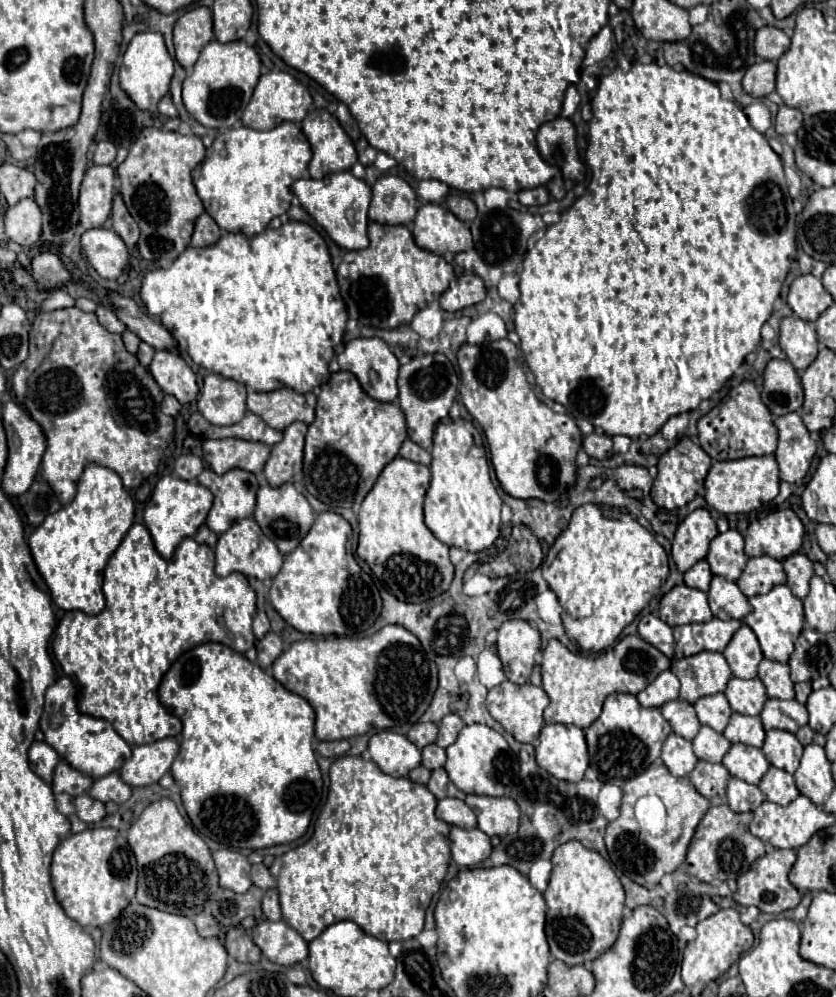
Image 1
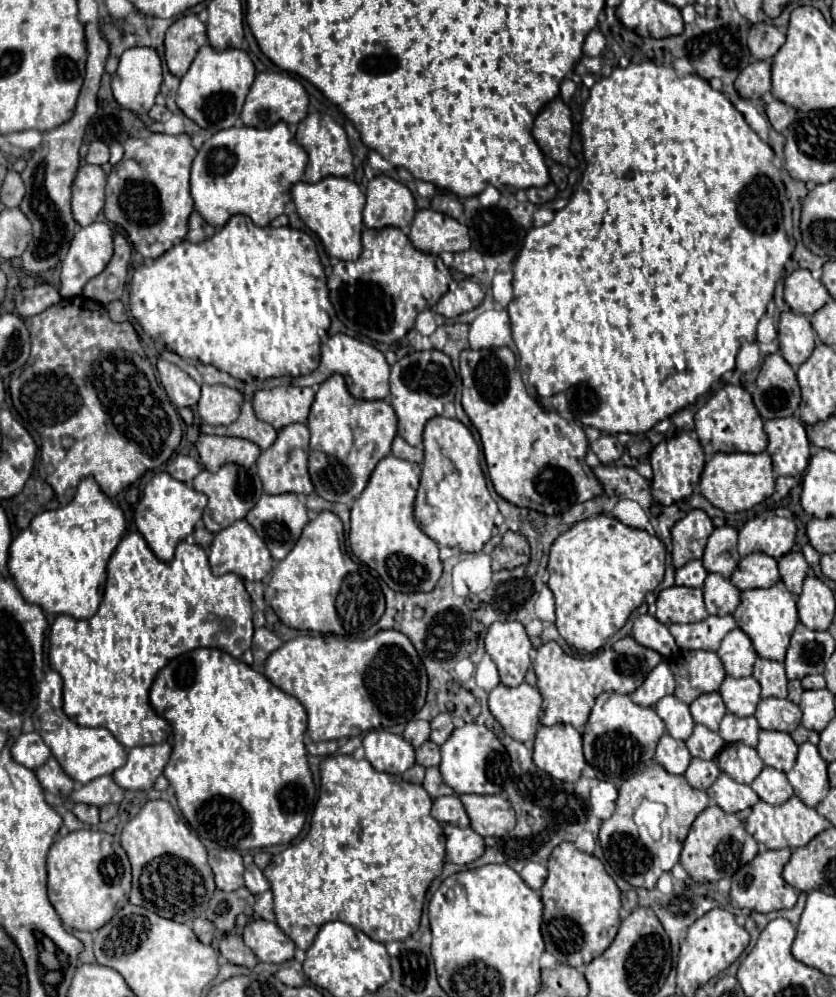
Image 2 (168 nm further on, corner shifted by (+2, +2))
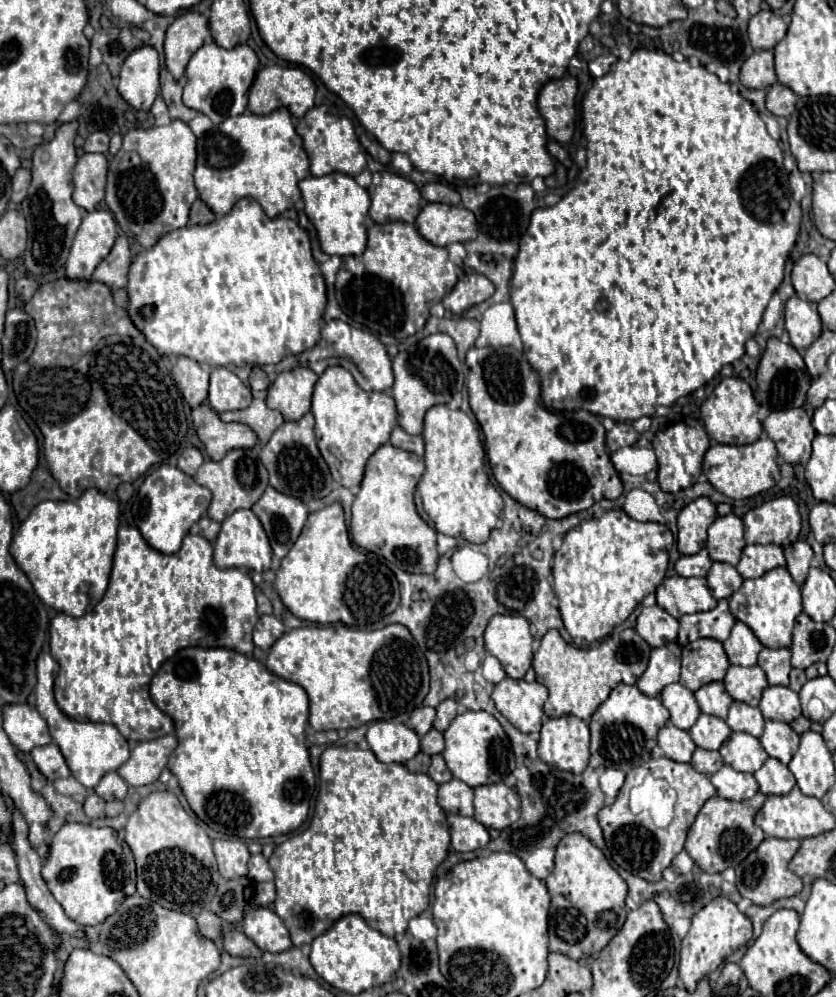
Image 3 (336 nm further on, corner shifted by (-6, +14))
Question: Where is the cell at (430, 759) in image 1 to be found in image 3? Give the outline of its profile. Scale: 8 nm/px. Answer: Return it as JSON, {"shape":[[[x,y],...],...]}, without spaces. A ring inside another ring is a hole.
{"shape":[[[430,729],[430,731],[420,739],[420,747],[422,747],[422,753],[428,753],[428,755],[442,753],[442,751],[444,751],[444,737],[442,737],[442,733],[436,731],[436,729]]]}

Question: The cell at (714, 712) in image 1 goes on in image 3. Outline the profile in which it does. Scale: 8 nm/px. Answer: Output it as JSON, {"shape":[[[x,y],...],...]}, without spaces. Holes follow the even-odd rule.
{"shape":[[[714,681],[714,683],[708,683],[708,685],[700,687],[694,693],[694,697],[696,697],[702,713],[726,719],[730,703],[732,703],[732,697],[726,693],[726,689],[724,689],[724,685],[720,681]]]}

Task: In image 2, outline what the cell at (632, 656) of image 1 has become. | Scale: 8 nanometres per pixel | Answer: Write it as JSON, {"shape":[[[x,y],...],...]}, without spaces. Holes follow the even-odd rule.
{"shape":[[[624,637],[612,645],[606,645],[590,657],[570,657],[556,641],[544,643],[538,649],[536,661],[532,663],[538,677],[538,689],[544,699],[540,717],[542,725],[570,723],[576,729],[582,727],[588,721],[588,715],[600,693],[616,691],[622,695],[630,695],[644,683],[644,677],[660,661],[664,661],[660,653],[636,643],[632,637]]]}

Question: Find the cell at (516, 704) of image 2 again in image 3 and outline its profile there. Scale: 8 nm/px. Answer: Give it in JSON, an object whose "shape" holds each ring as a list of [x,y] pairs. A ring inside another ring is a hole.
{"shape":[[[506,677],[494,685],[492,701],[496,709],[522,733],[538,733],[542,725],[542,705],[548,697],[548,689],[534,681],[526,683],[524,679]]]}

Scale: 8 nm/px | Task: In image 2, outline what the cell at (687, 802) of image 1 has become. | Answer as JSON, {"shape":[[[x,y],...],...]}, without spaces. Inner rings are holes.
{"shape":[[[658,763],[650,765],[640,775],[634,775],[622,783],[614,815],[608,821],[604,821],[600,827],[600,845],[602,845],[606,861],[630,885],[654,889],[658,877],[662,873],[670,871],[680,861],[682,841],[688,835],[688,829],[694,823],[696,815],[700,811],[704,811],[706,807],[708,807],[708,795],[704,791],[690,787],[684,775],[672,775]],[[650,795],[654,795],[654,799],[658,799],[658,801],[668,803],[668,811],[662,821],[662,837],[658,841],[654,841],[654,839],[642,841],[640,833],[636,829],[636,823],[634,823],[636,801],[648,799]]]}

